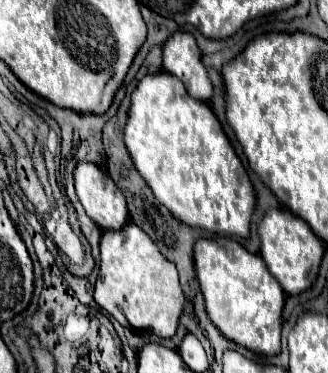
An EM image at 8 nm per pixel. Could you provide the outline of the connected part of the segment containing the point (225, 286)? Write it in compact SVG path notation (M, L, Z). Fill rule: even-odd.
M198 239L194 245L194 263L212 323L228 339L254 353L278 355L284 293L262 257L246 251L232 239Z

